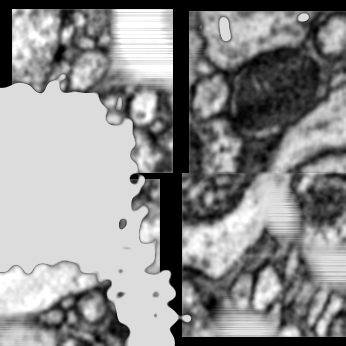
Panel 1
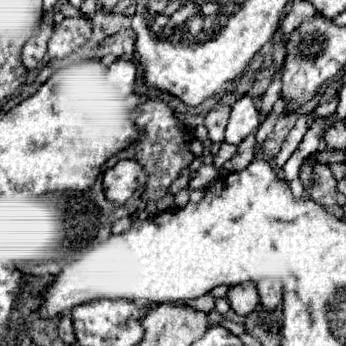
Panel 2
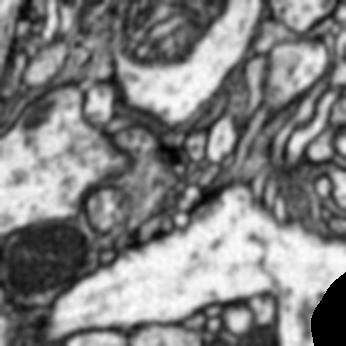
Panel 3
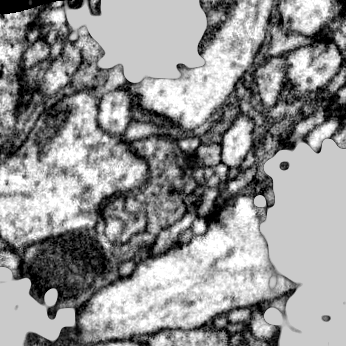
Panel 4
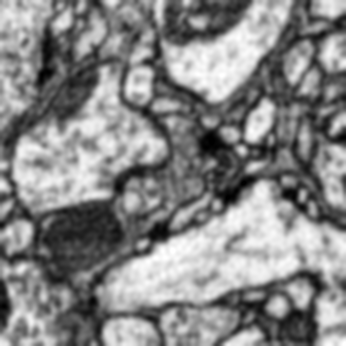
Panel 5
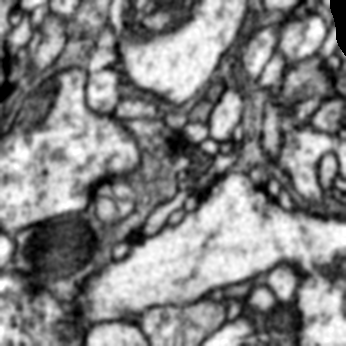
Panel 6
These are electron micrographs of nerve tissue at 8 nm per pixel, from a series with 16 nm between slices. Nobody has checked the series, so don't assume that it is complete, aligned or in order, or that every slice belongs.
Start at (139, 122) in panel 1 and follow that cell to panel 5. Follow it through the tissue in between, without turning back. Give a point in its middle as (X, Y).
(140, 82)

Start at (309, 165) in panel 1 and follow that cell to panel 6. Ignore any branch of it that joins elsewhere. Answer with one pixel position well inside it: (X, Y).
(115, 344)

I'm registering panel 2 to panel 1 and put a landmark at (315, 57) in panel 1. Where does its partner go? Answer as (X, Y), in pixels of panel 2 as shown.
(100, 200)

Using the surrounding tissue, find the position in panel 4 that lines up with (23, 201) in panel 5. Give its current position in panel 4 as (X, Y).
(6, 233)

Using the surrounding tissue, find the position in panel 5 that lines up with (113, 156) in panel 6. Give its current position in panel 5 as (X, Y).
(144, 150)

